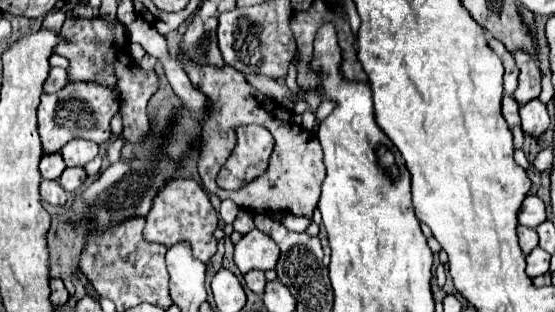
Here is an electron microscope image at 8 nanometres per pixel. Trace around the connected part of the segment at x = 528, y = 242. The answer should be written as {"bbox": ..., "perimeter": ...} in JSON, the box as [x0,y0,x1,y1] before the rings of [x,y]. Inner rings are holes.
{"bbox":[516,224,538,254],"perimeter":[[[518,224],[516,232],[518,232],[518,238],[520,238],[520,248],[522,248],[522,252],[524,252],[524,254],[530,254],[532,248],[538,246],[538,234],[536,234],[536,230]]]}

